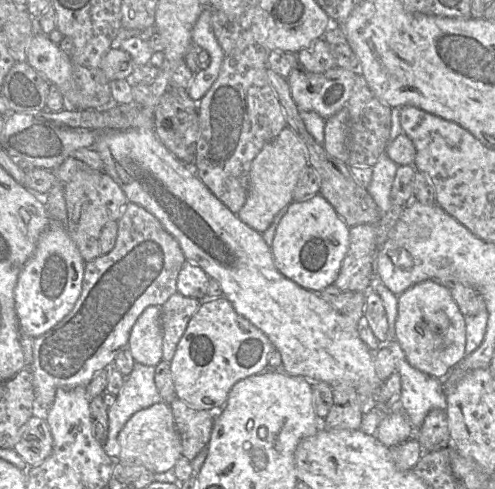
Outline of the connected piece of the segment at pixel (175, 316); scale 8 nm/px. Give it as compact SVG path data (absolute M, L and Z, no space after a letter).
M175 292L160 306L162 360L172 360L177 344L199 304L200 300Z

